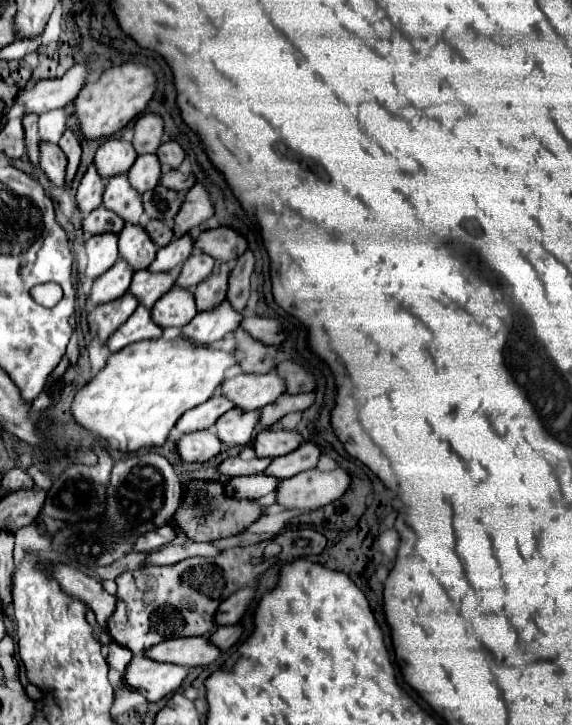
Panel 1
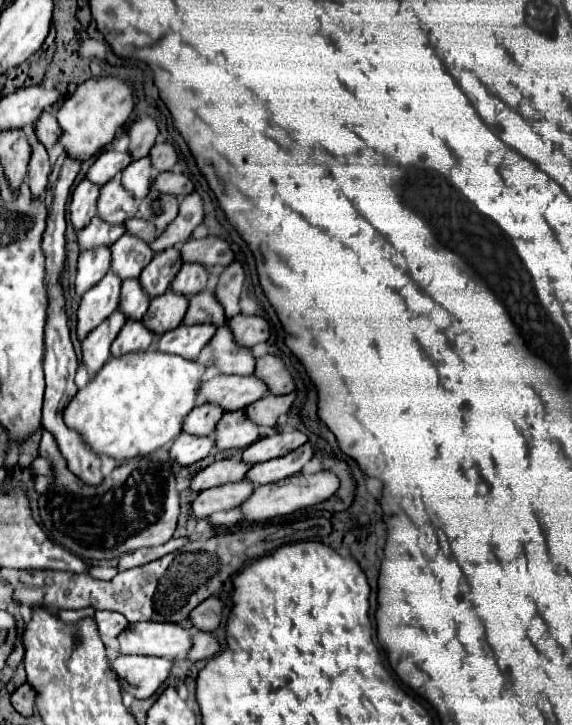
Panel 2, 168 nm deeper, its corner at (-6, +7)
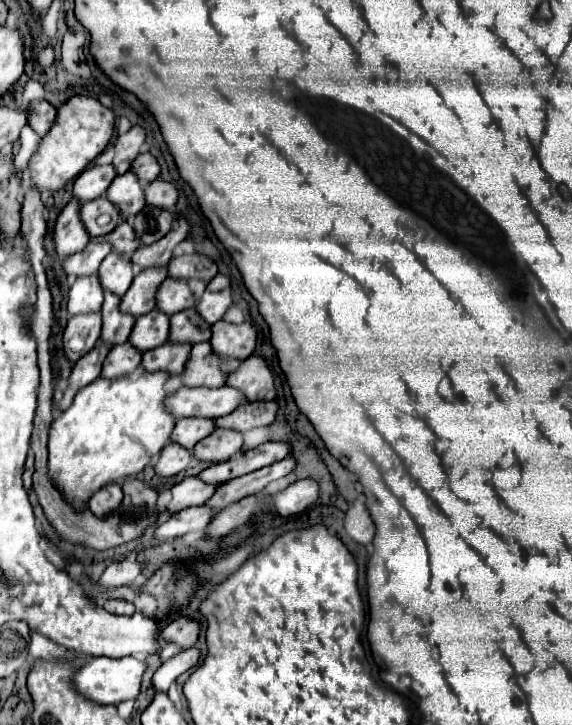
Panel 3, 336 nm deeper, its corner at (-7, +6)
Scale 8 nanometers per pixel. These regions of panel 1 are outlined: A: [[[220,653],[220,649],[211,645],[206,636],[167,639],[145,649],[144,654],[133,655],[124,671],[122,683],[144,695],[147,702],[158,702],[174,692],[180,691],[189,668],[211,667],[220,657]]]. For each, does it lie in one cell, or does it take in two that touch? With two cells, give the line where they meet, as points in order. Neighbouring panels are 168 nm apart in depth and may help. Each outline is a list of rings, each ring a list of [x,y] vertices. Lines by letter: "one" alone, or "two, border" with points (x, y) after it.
A: two, border (143, 654), (154, 660), (173, 662), (188, 668)

